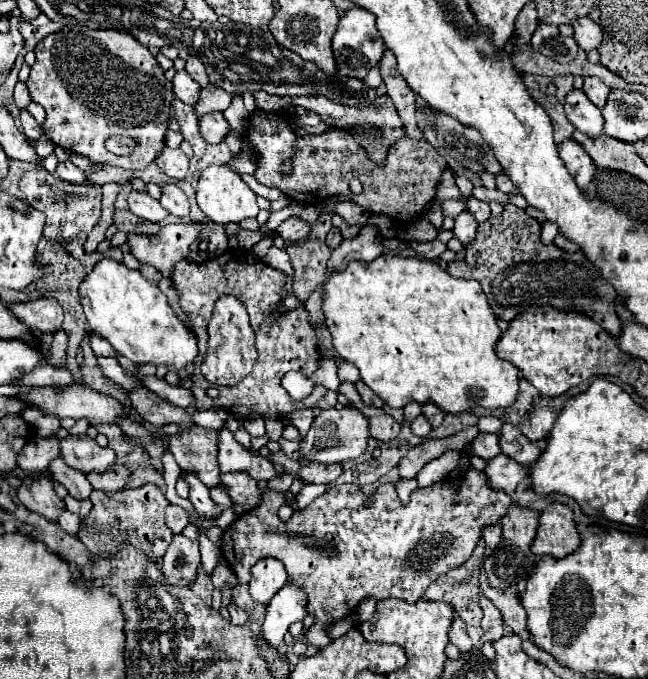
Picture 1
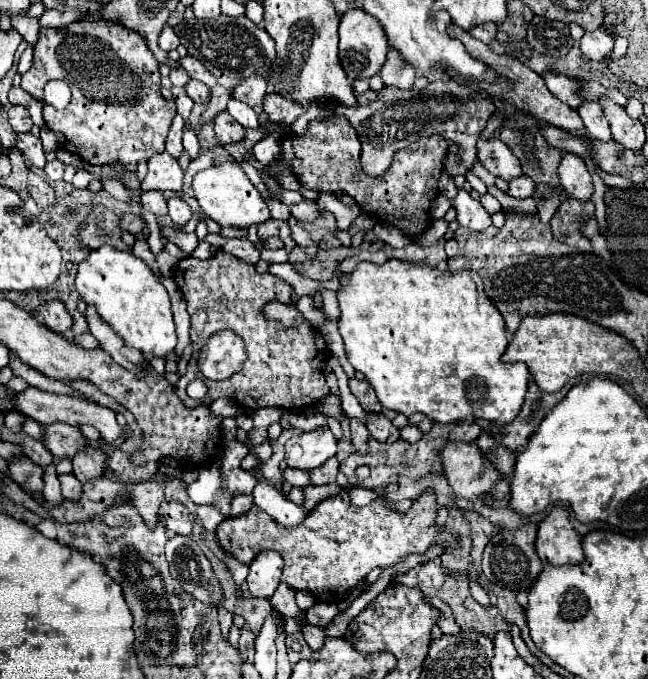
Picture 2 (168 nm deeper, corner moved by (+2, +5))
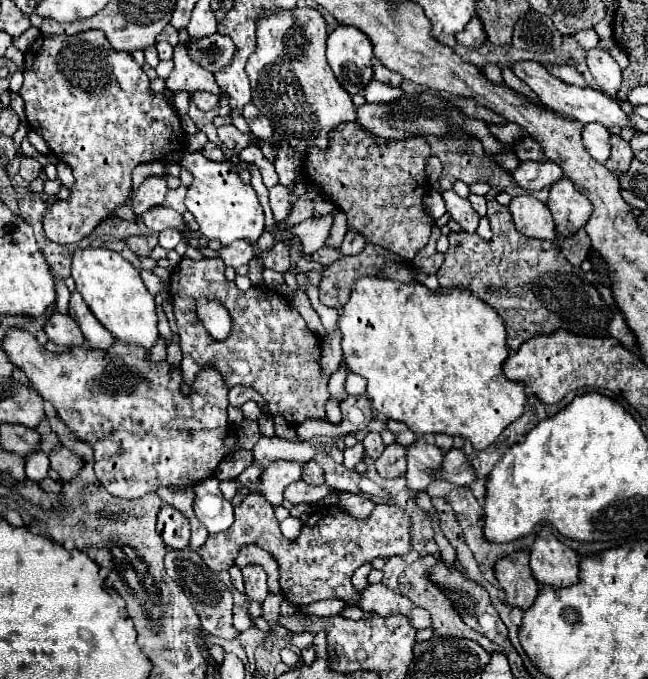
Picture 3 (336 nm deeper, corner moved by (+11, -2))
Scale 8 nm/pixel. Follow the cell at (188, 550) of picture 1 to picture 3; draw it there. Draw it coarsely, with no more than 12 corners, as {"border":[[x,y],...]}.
{"border":[[189,548],[165,554],[185,592],[209,634],[235,638],[233,598]]}

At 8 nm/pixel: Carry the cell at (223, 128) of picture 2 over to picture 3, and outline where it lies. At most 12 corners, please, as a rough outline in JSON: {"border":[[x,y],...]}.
{"border":[[233,124],[219,126],[217,136],[223,146],[238,155],[253,142]]}

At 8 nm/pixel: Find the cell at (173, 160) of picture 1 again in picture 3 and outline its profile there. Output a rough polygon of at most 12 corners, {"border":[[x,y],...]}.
{"border":[[147,176],[133,196],[133,210],[141,216],[159,206],[167,194],[163,176]]}

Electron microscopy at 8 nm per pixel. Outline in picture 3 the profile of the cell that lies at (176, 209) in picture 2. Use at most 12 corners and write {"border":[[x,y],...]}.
{"border":[[163,230],[159,244],[169,250],[183,240],[179,230]]}

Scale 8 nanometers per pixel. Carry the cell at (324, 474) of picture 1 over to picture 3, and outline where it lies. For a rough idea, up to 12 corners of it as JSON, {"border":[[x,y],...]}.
{"border":[[315,460],[305,464],[303,480],[325,484],[325,472]]}

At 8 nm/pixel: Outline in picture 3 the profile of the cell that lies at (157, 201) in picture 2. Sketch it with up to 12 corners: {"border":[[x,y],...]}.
{"border":[[167,206],[149,208],[141,216],[151,232],[177,228],[183,216]]}

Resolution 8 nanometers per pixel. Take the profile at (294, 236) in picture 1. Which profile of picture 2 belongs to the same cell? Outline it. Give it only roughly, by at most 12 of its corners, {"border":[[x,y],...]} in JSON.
{"border":[[270,219],[258,225],[262,241],[278,235],[286,243],[286,251],[294,249],[288,223]]}

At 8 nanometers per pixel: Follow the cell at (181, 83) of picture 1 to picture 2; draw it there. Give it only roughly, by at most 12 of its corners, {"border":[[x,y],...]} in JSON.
{"border":[[192,79],[186,85],[188,97],[194,103],[210,99],[210,87]]}

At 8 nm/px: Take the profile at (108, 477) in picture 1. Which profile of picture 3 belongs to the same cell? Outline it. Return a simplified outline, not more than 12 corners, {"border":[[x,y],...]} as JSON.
{"border":[[65,446],[49,454],[51,468],[63,482],[73,480],[83,460]]}

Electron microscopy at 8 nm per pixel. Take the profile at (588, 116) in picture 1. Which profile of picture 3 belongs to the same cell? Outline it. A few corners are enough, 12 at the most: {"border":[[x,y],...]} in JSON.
{"border":[[591,122],[583,128],[587,152],[601,164],[609,158],[609,132]]}

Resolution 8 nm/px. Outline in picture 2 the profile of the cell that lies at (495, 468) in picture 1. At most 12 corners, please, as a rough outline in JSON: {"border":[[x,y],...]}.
{"border":[[446,443],[444,477],[474,499],[500,481],[474,443]]}

